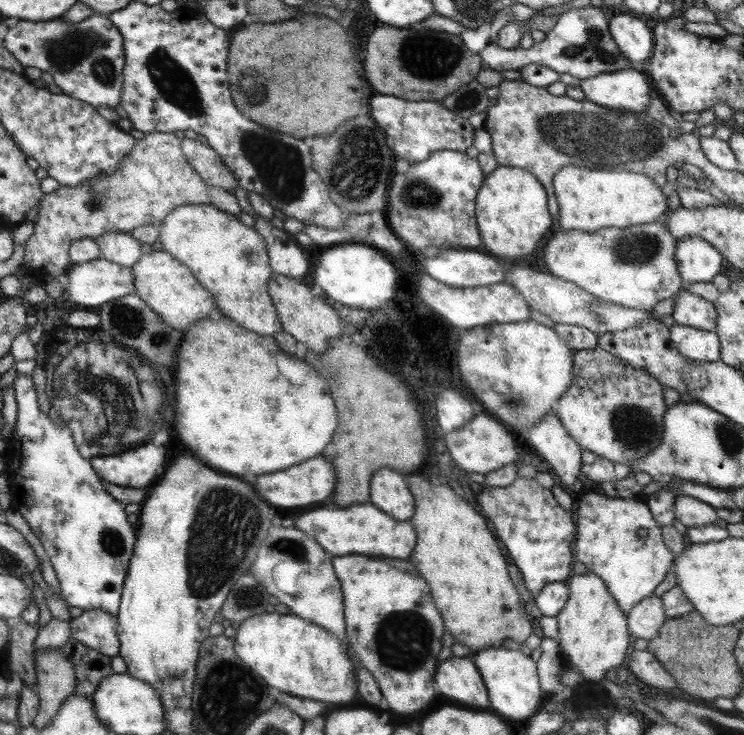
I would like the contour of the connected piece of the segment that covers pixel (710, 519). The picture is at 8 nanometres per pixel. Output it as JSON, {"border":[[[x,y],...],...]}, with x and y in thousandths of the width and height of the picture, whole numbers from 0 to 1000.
{"border":[[[909,675],[905,683],[906,706],[922,718],[961,713],[964,706],[956,688],[926,675]]]}

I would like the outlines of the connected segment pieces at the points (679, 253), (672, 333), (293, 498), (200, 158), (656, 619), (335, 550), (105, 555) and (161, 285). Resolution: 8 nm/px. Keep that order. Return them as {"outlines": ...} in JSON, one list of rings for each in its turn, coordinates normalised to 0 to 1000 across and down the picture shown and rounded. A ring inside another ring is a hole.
{"outlines":[[[[927,321],[907,332],[906,352],[918,386],[953,384],[969,369],[973,352],[945,325]]],[[[905,441],[898,448],[902,468],[923,490],[940,494],[966,490],[966,464],[960,449],[953,452],[914,441]]],[[[431,620],[410,626],[378,642],[345,648],[343,653],[343,667],[348,669],[348,675],[370,691],[399,691],[399,688],[415,688],[423,683],[434,683],[440,675],[448,672],[448,664],[450,664],[450,642],[445,631],[440,631]]],[[[246,186],[242,192],[242,203],[249,219],[270,241],[276,250],[298,256],[308,263],[315,261],[319,246],[313,235],[304,229],[292,208],[261,189]]],[[[871,811],[860,816],[841,835],[844,861],[853,868],[875,872],[883,865],[886,853],[895,839],[887,812]]],[[[477,686],[469,691],[426,691],[397,702],[395,717],[426,736],[445,756],[493,754],[493,756],[547,762],[558,743],[558,722],[550,710],[534,710],[499,686]]],[[[23,506],[16,527],[23,550],[23,571],[16,586],[17,601],[26,601],[27,620],[19,614],[9,614],[5,618],[9,630],[7,644],[15,661],[13,691],[17,697],[28,699],[42,724],[56,740],[73,773],[78,803],[86,819],[113,831],[133,829],[156,838],[171,766],[176,759],[183,733],[181,720],[169,706],[167,688],[141,669],[138,654],[128,645],[121,624],[106,620],[95,585],[87,580],[75,580],[63,563],[54,559],[43,514]]],[[[204,340],[191,344],[187,354],[175,362],[179,374],[180,397],[215,435],[231,444],[235,449],[247,450],[261,438],[280,433],[281,424],[290,419],[290,414],[258,370],[226,343]]]]}

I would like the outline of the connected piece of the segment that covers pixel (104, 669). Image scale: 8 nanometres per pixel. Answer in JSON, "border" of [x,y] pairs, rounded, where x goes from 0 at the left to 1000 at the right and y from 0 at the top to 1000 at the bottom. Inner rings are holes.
{"border":[[[93,869],[82,880],[69,883],[82,886],[83,891],[97,903],[102,925],[98,941],[101,944],[122,948],[133,927],[151,916],[145,893],[98,869]]]}

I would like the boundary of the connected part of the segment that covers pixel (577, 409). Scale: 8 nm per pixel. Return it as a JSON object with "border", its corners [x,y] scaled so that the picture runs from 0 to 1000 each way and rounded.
{"border":[[[809,473],[773,476],[767,524],[743,561],[778,610],[821,629],[847,631],[880,612],[891,592],[894,552],[890,527],[866,505],[851,502]]]}

